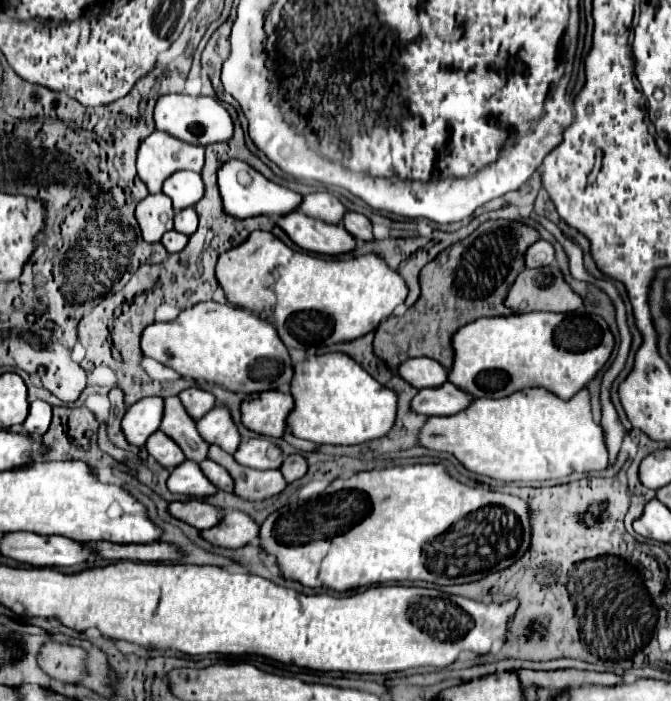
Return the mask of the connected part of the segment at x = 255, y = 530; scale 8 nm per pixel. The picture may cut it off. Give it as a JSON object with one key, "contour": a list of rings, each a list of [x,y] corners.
{"contour":[[[225,510],[223,522],[215,528],[203,530],[203,536],[225,548],[241,548],[247,544],[259,542],[259,522],[255,522],[247,512],[241,510]]]}

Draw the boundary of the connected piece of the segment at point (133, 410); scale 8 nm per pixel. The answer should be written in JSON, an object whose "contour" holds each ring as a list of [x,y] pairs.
{"contour":[[[143,398],[139,402],[135,402],[133,406],[129,406],[125,418],[123,418],[123,432],[125,438],[129,440],[129,444],[135,446],[143,446],[147,442],[147,438],[159,430],[159,422],[163,420],[163,398]]]}

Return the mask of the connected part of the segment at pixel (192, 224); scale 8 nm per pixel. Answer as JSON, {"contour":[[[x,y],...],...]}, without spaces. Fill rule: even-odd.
{"contour":[[[185,208],[175,214],[175,230],[191,236],[197,230],[197,212],[195,208]]]}

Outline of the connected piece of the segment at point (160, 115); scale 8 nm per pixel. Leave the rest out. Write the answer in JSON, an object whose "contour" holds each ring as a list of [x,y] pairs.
{"contour":[[[165,94],[155,104],[155,126],[157,130],[169,132],[191,144],[213,144],[225,142],[233,136],[233,120],[217,98],[211,96],[189,96],[189,94]]]}

